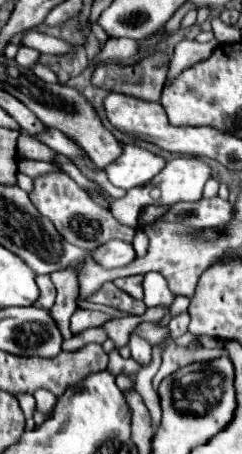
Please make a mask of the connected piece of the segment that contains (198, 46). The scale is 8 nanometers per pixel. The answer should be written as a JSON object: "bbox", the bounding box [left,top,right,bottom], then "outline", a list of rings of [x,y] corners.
{"bbox":[168,39,218,81],"outline":[[[216,39],[208,41],[208,43],[198,43],[198,41],[180,41],[176,45],[176,51],[172,55],[170,61],[170,73],[168,73],[168,81],[174,79],[174,75],[182,73],[182,69],[188,69],[190,65],[204,61],[206,57],[210,57],[210,53],[214,51],[214,47],[218,45]]]}

